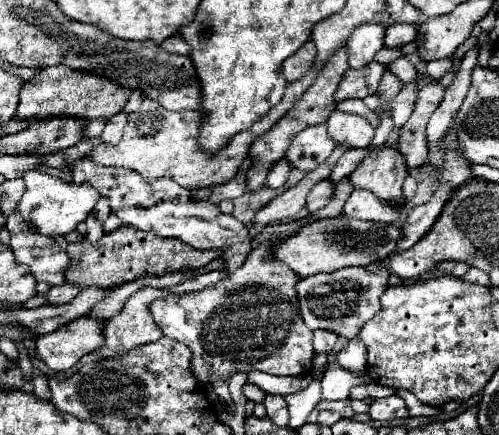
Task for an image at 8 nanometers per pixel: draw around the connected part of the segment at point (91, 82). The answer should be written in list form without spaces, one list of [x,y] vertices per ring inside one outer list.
[[[48,66],[36,74],[34,80],[24,82],[20,90],[18,118],[52,118],[52,116],[76,116],[76,118],[110,118],[126,106],[130,98],[128,88],[118,86],[116,82],[82,70],[68,70],[68,66]]]

